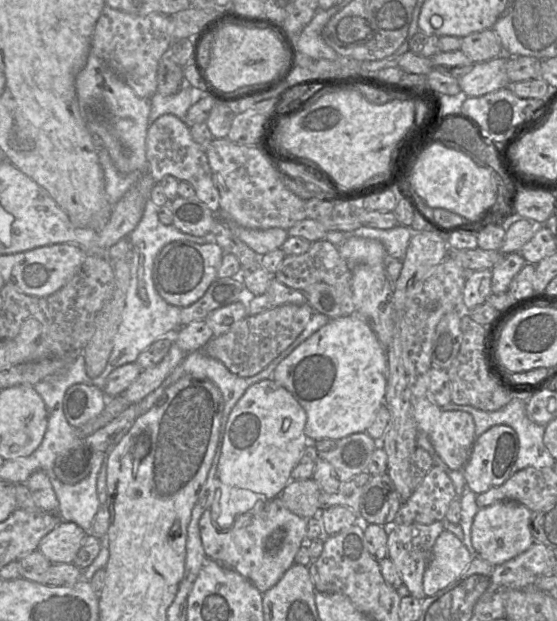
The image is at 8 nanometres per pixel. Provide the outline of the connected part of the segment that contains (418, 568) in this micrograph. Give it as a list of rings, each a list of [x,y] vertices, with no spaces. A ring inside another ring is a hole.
[[[436,521],[430,525],[420,523],[394,525],[394,523],[386,523],[385,526],[386,529],[389,529],[388,557],[399,571],[403,584],[409,589],[410,595],[423,600],[426,597],[423,588],[423,577],[432,560],[434,544],[444,530],[442,521]]]

